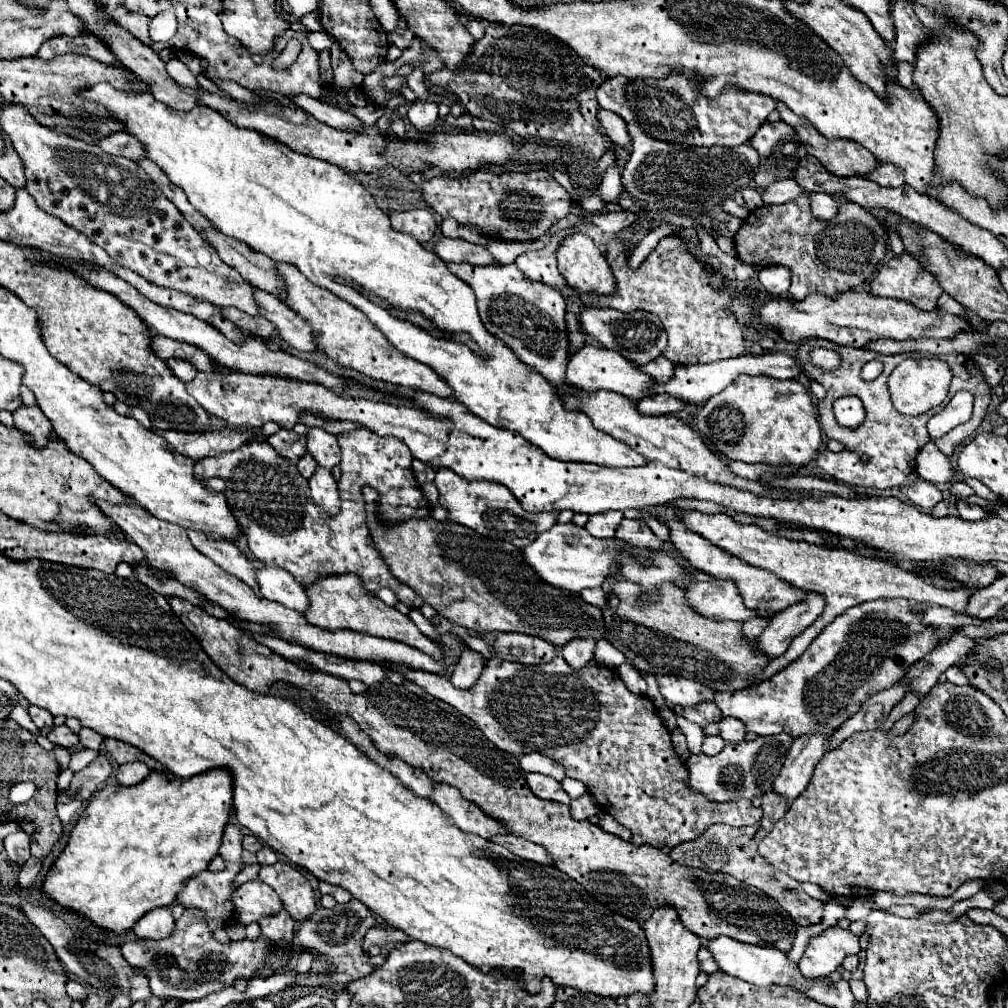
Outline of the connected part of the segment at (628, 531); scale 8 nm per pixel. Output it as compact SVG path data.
M623 519L623 523L615 531L615 537L637 547L663 547L663 541L639 519Z

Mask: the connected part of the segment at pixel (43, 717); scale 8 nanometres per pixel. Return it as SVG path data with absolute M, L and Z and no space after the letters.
M29 705L27 711L29 711L33 723L35 723L39 729L45 727L45 725L51 725L51 727L53 727L53 715L49 715L45 709L41 709L41 707L37 707L37 705Z

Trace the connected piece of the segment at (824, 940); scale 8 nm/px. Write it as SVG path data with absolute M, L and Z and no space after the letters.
M831 927L809 941L799 969L805 979L825 979L829 977L849 953L859 953L859 937L849 929Z

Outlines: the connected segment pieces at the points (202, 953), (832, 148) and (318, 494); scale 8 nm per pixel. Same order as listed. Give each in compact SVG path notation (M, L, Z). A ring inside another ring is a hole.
M195 911L183 913L183 917L175 923L171 937L159 941L133 937L131 941L121 943L121 953L133 967L141 967L145 971L153 995L173 999L201 999L211 991L231 985L237 977L273 975L275 967L279 967L271 947L267 947L267 939L243 939L233 941L229 947L221 945L217 939L213 939L208 924Z
M777 101L777 111L779 111L781 119L785 123L789 123L797 131L797 135L799 135L801 143L807 147L809 155L817 157L823 163L823 167L827 167L827 171L831 171L831 173L835 173L839 177L851 177L851 175L867 175L869 171L873 171L877 167L877 159L863 145L859 145L855 141L849 141L849 139L827 139L827 137L823 137L807 119L795 115L781 101Z
M319 467L309 479L313 501L329 515L337 515L341 511L341 499L337 491L337 481L333 479L327 467Z

